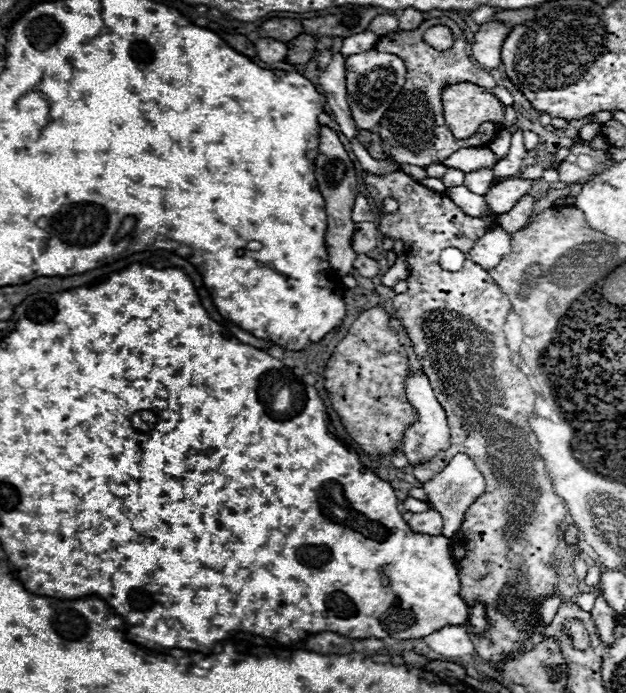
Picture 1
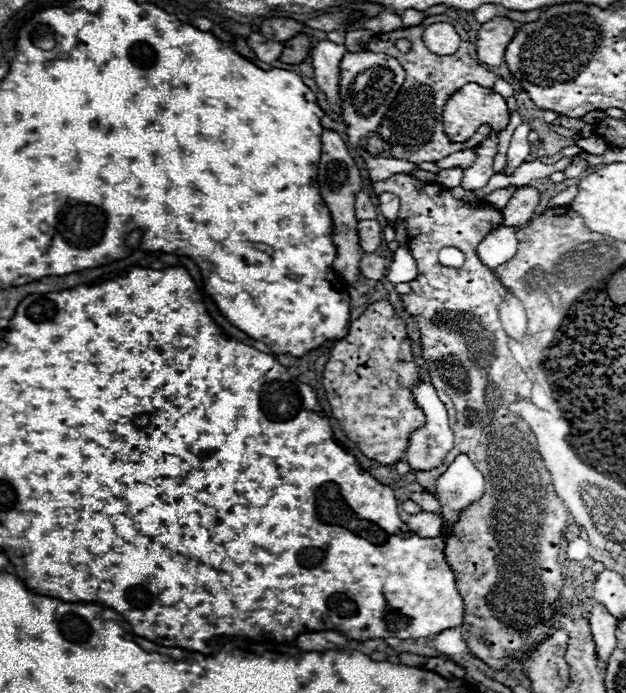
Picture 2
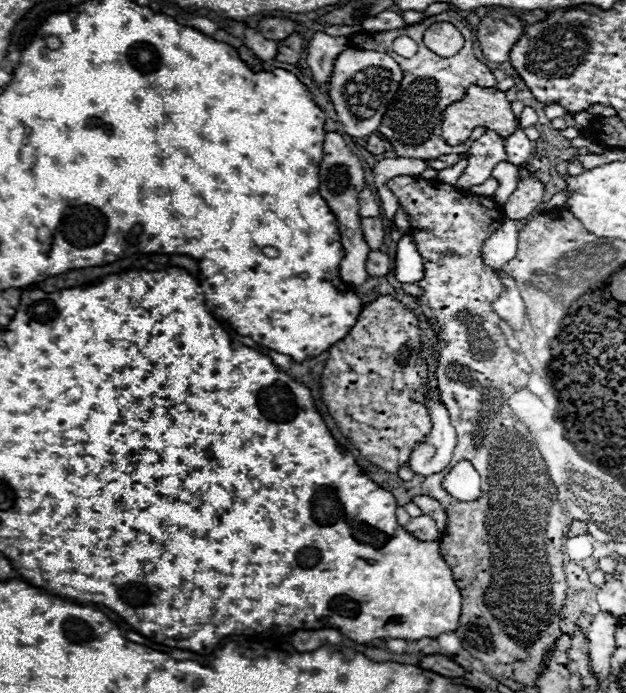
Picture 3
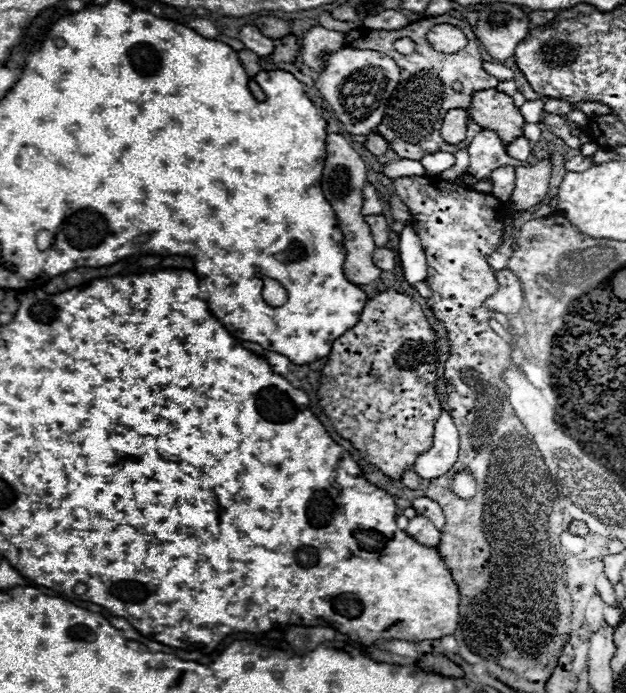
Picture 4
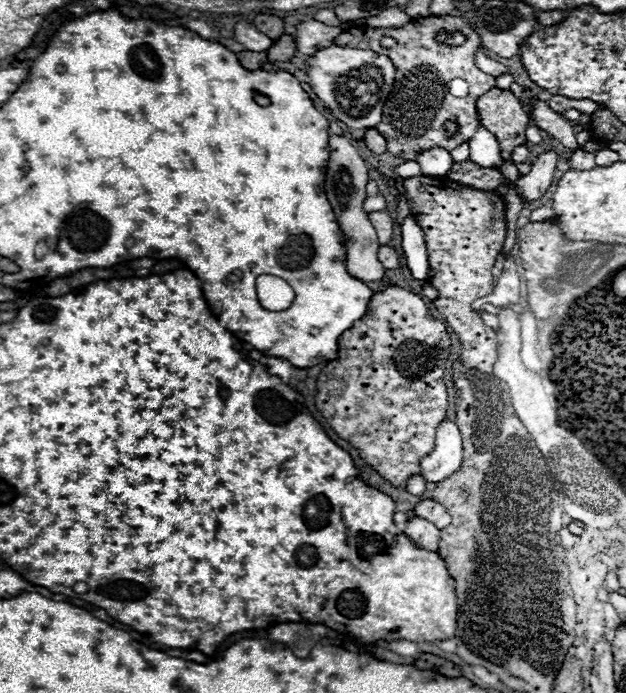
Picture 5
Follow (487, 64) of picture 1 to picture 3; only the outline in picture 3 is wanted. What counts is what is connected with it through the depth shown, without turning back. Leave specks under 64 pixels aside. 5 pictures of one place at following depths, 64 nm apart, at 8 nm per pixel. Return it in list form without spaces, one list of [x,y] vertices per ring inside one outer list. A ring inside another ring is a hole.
[[[494,6],[480,20],[476,38],[484,56],[490,62],[506,62],[512,46],[518,42],[522,32],[524,32],[524,22],[518,18],[514,10],[510,14]]]

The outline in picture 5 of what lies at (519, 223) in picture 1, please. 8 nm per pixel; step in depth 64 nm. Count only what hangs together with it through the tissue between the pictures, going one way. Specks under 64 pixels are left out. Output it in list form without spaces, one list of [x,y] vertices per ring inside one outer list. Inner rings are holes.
[[[554,150],[542,152],[542,154],[532,162],[530,174],[518,178],[518,182],[516,182],[518,194],[520,194],[526,202],[538,200],[538,198],[548,190],[548,186],[552,184],[556,164],[558,164],[558,154],[556,154]]]

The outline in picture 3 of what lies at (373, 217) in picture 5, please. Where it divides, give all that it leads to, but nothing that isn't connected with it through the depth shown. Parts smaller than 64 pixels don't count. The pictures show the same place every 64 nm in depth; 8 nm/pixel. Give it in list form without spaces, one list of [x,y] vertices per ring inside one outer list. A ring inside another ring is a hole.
[[[378,216],[378,218],[362,218],[362,230],[364,230],[364,236],[368,238],[368,246],[372,250],[378,250],[384,244],[386,232],[384,232],[382,216]]]

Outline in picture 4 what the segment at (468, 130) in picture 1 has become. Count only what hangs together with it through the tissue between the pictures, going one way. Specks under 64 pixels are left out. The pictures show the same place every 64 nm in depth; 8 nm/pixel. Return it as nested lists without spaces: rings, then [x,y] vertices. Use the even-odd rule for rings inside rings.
[[[496,88],[474,94],[470,118],[474,118],[482,128],[494,130],[502,138],[504,146],[522,136],[522,128],[526,124],[520,108],[514,106],[512,96],[498,92]],[[450,110],[442,124],[442,138],[450,144],[458,144],[466,136],[466,112],[464,110]]]

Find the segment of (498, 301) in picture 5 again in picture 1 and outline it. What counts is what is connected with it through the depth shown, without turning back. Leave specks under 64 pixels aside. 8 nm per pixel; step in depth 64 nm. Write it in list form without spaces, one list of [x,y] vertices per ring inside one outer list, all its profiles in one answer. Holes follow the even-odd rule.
[[[508,308],[508,316],[506,316],[506,322],[504,322],[504,334],[508,338],[508,346],[512,350],[512,358],[516,362],[516,352],[522,344],[522,338],[524,338],[524,332],[522,332],[522,320],[520,316],[514,312],[514,308]]]

